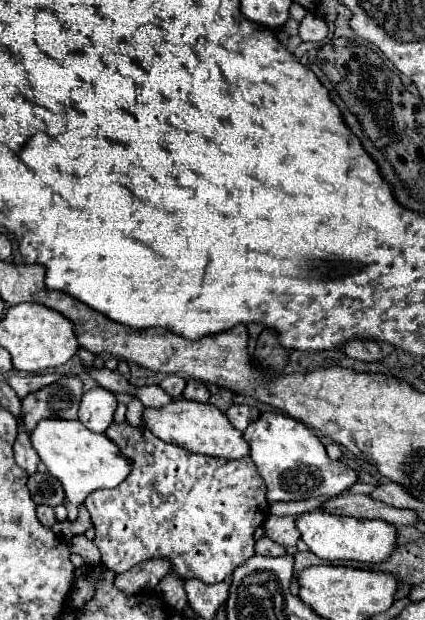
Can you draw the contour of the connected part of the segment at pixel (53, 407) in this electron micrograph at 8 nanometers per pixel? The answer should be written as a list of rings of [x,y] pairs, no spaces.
[[[66,374],[58,382],[28,394],[22,400],[26,430],[34,430],[42,418],[78,418],[82,394],[82,380],[76,374]]]

